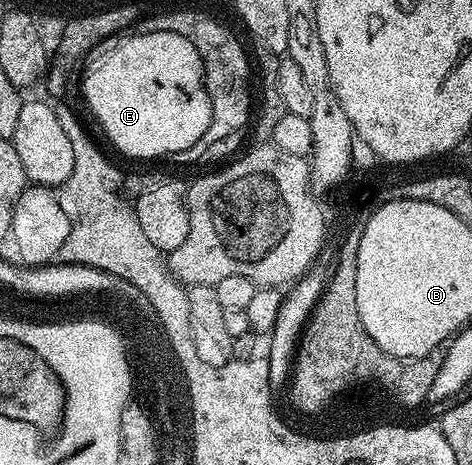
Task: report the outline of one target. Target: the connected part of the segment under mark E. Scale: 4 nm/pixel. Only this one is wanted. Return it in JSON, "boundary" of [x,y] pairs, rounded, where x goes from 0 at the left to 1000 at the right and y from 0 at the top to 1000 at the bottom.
{"boundary":[[[282,65],[271,73],[231,77],[210,90],[206,99],[191,108],[189,118],[180,123],[176,161],[167,174],[167,198],[169,194],[174,202],[180,204],[180,215],[189,222],[189,232],[197,239],[199,254],[214,265],[216,280],[231,290],[233,305],[239,308],[261,333],[284,335],[290,344],[324,344],[331,335],[367,335],[373,327],[396,325],[398,318],[405,318],[405,323],[415,320],[422,297],[430,297],[430,280],[439,280],[439,271],[447,271],[447,211],[434,191],[430,133],[422,125],[422,108],[413,108],[413,99],[405,99],[405,90],[396,90],[396,82],[388,82],[388,73]]]}

